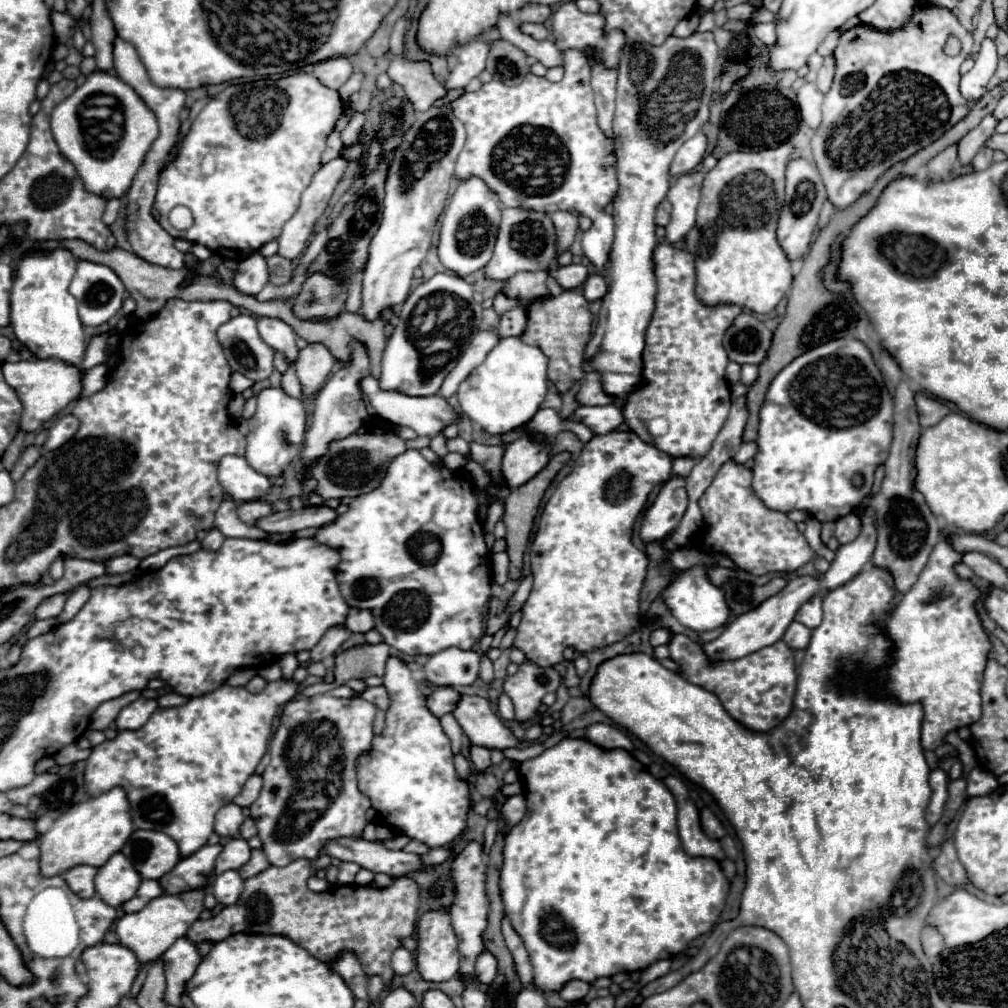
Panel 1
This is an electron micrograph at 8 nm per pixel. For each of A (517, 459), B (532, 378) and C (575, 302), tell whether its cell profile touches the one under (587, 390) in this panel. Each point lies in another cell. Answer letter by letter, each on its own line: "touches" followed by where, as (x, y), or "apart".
A: apart
B: apart
C: touches (581, 377)

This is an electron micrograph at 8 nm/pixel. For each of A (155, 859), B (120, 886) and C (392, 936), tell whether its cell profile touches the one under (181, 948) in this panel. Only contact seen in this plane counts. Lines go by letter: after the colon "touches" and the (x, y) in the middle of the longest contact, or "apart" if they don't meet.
A: apart
B: apart
C: touches (190, 941)

